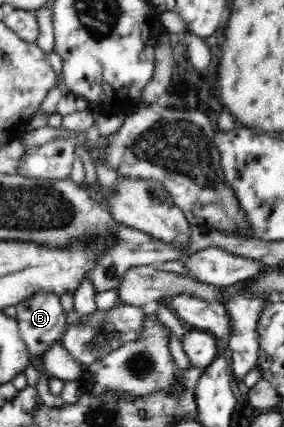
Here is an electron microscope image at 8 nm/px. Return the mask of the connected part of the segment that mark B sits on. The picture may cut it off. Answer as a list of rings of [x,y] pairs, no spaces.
[[[34,294],[19,302],[16,307],[16,322],[22,340],[32,358],[41,359],[41,352],[64,334],[66,315],[55,294]]]

